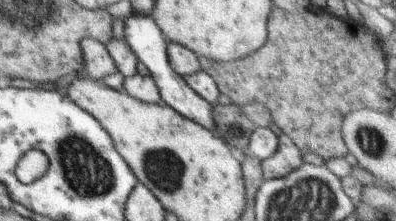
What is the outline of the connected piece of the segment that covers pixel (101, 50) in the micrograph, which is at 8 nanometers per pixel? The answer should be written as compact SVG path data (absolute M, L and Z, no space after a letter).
M85 37L81 40L83 50L83 68L77 72L77 76L89 76L93 80L102 81L108 74L117 72L117 66L105 44L92 37Z

